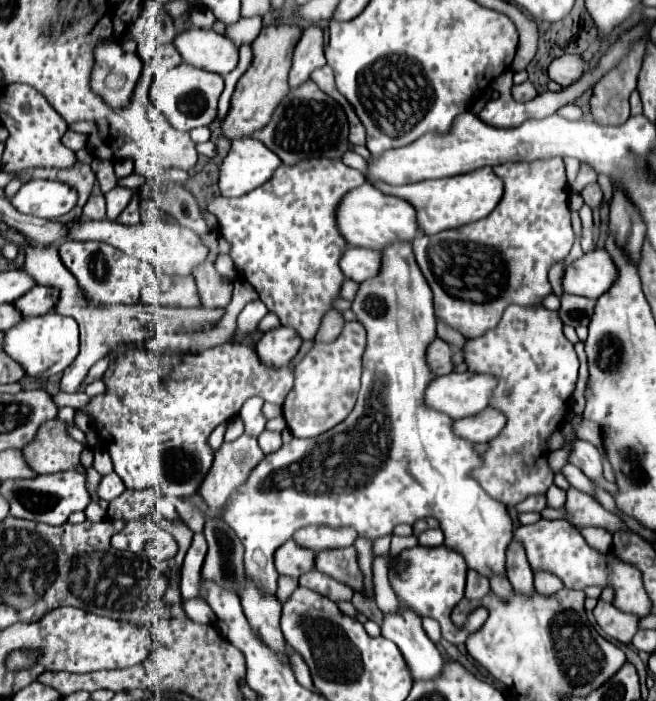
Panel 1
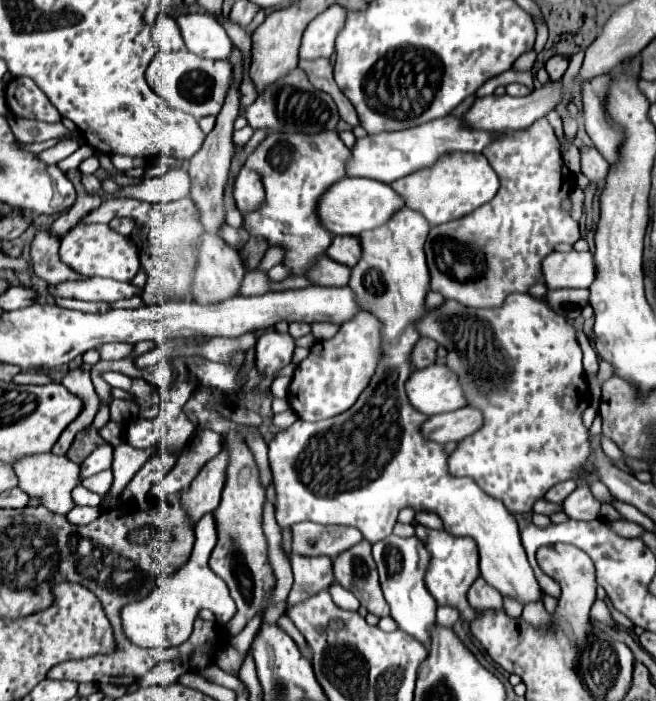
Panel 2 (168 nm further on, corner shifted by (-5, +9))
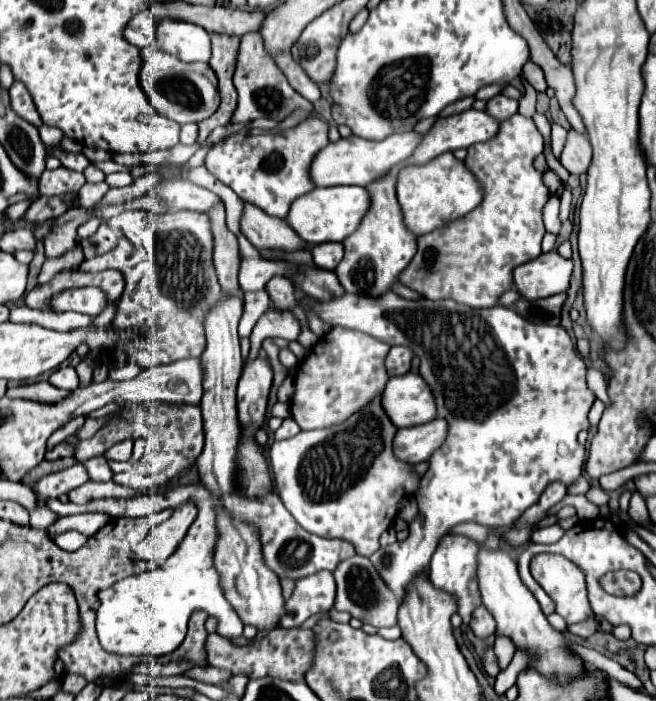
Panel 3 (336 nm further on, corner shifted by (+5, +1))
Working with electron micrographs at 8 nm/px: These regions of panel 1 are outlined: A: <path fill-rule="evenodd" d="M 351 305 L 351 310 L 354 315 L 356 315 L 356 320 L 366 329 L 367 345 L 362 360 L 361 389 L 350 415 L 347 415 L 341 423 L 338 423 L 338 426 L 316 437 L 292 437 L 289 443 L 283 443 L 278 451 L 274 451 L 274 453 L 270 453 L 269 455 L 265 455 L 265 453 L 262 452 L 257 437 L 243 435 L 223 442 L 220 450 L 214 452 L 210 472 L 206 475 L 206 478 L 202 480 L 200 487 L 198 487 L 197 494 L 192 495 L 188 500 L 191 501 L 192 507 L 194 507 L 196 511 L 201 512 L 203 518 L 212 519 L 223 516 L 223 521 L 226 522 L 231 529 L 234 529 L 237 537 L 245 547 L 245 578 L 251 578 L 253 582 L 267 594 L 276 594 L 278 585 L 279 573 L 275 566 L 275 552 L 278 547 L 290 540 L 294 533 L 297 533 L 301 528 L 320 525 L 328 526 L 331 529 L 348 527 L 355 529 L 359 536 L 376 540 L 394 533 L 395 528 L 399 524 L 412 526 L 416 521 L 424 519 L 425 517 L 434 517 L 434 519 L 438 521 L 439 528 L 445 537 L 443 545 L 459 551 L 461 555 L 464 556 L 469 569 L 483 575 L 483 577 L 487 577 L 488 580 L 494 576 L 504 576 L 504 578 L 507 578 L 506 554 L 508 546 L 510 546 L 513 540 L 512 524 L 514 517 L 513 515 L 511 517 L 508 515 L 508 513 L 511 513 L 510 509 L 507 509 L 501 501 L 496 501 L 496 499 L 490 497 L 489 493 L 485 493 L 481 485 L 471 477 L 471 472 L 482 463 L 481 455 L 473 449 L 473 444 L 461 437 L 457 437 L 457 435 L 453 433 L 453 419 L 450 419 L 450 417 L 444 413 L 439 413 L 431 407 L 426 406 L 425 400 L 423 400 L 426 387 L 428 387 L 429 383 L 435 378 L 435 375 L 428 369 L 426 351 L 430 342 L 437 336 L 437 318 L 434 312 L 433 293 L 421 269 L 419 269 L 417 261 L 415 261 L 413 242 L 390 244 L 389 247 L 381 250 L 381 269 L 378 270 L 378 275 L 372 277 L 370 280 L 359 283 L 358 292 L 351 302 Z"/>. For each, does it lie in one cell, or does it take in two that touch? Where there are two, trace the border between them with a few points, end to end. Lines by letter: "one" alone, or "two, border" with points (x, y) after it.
A: two, border (265, 455), (219, 508), (214, 509), (197, 494)

